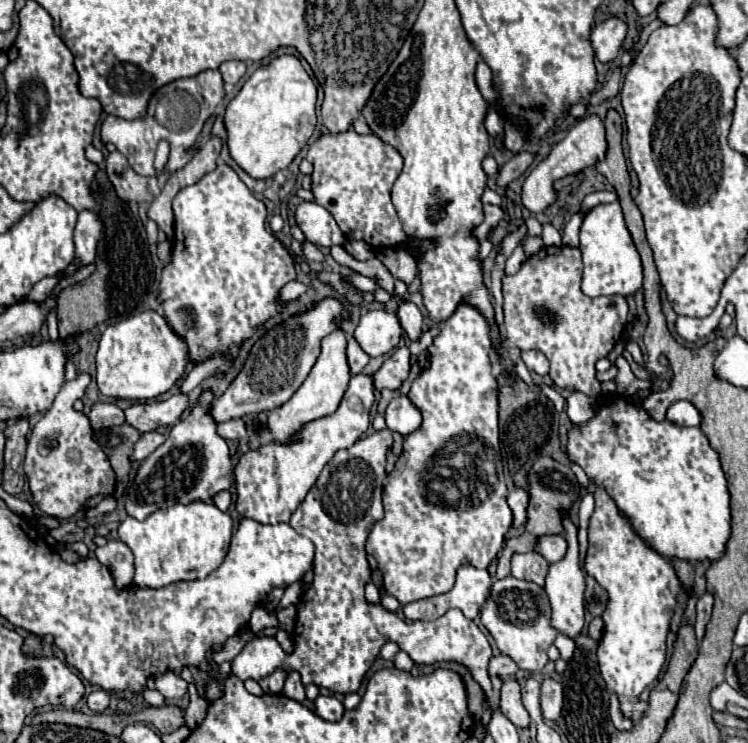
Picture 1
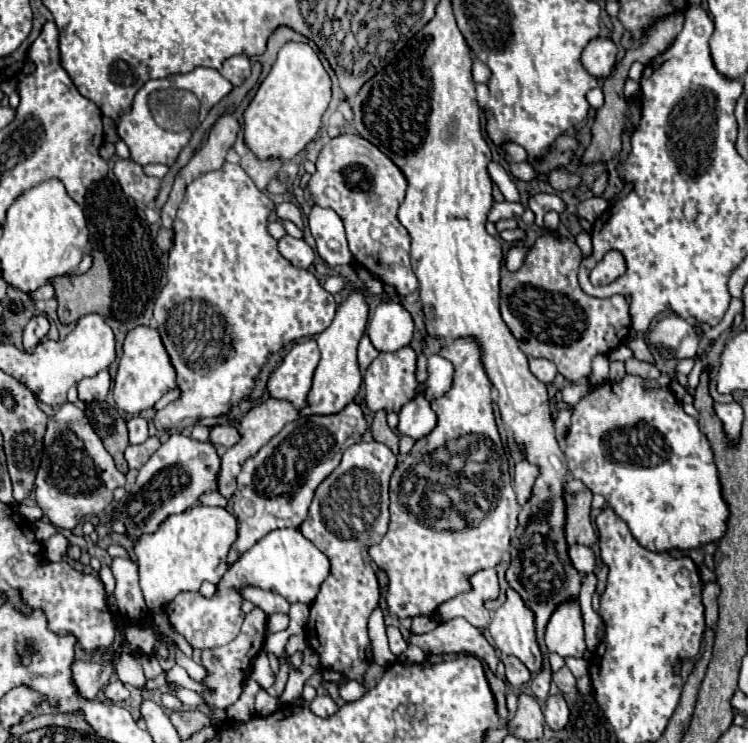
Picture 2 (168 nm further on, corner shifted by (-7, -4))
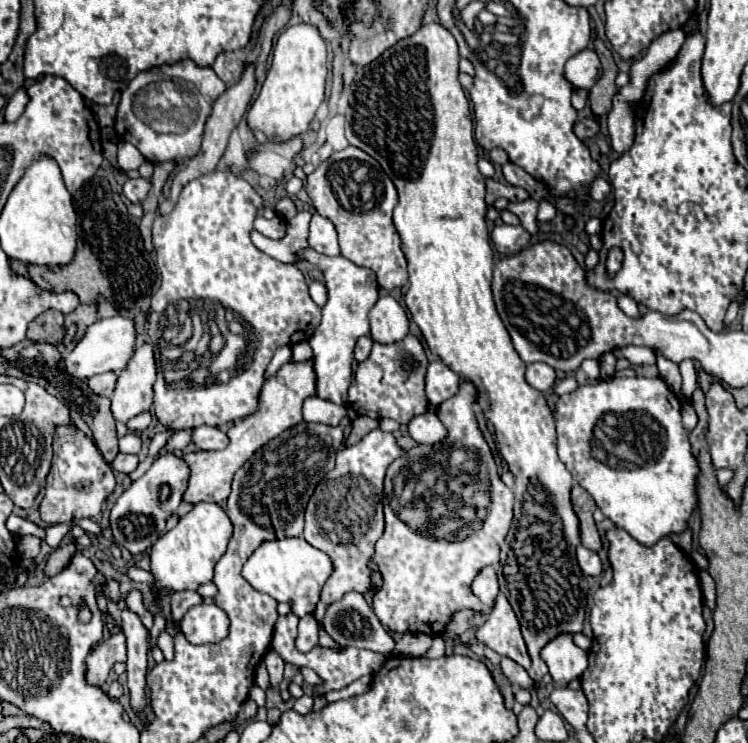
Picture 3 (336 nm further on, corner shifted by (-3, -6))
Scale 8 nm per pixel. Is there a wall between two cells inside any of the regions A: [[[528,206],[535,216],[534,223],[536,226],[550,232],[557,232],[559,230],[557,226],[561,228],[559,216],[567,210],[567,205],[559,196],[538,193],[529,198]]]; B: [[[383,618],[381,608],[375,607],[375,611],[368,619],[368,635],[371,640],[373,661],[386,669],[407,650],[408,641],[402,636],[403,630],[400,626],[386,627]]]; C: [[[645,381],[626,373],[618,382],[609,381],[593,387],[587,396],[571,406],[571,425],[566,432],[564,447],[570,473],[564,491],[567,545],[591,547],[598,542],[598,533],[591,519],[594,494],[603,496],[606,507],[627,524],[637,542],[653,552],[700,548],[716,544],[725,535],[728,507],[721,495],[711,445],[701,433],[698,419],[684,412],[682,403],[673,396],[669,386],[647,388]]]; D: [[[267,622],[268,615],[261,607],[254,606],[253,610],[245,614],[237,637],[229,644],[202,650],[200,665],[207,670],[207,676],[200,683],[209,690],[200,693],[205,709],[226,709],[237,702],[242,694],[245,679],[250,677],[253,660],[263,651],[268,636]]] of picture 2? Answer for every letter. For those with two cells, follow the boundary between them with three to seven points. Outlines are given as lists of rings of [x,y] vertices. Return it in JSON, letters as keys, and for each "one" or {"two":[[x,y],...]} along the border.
{"A":{"two":[[559,214],[554,210],[549,210],[543,216],[543,227]]},"B":{"two":[[386,627],[385,633],[388,649],[396,658]]},"C":{"two":[[569,476],[580,479],[594,493]]},"D":"one"}

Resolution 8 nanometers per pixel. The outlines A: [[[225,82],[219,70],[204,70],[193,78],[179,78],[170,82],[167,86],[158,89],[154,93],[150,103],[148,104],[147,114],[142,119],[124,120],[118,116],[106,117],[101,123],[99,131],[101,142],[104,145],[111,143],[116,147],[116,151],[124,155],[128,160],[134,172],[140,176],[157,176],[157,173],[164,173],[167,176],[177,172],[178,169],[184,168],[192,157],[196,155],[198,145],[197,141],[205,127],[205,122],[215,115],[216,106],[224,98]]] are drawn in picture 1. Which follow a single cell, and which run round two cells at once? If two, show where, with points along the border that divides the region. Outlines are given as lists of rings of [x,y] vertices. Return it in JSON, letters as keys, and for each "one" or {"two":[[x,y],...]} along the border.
{"A":{"two":[[157,172],[152,163],[156,146],[163,138],[169,143],[163,172]]}}

